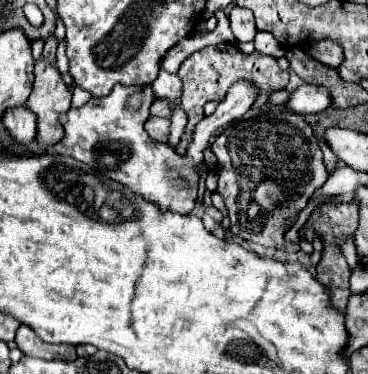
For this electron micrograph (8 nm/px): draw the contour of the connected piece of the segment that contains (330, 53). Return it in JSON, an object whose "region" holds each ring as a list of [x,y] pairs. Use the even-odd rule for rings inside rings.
{"region":[[[319,40],[319,42],[309,44],[309,54],[315,60],[319,60],[325,66],[331,66],[331,68],[337,68],[343,62],[343,58],[345,58],[343,48],[337,42],[333,42],[333,40]]]}

